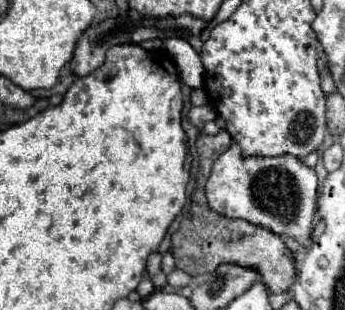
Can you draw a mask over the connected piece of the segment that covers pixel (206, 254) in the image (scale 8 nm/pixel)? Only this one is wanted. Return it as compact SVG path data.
M220 130L220 134L216 136L200 134L196 142L196 148L200 154L200 170L196 176L198 186L192 196L192 206L188 216L180 222L180 228L172 234L172 254L176 258L176 268L194 276L194 274L212 274L220 264L238 264L242 268L250 268L258 272L260 282L268 288L270 294L286 292L296 280L296 264L286 242L268 230L260 230L260 226L252 226L250 222L230 220L230 218L224 218L222 214L216 214L214 210L208 208L204 200L202 188L208 180L210 168L214 160L224 150L228 150L230 144L232 144L232 136L226 130Z

